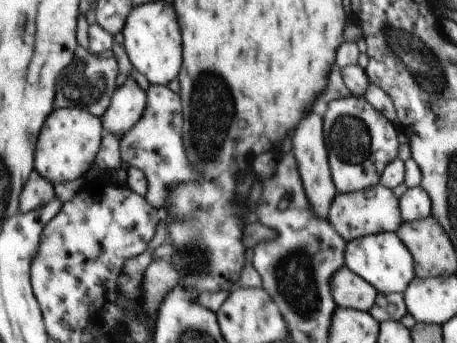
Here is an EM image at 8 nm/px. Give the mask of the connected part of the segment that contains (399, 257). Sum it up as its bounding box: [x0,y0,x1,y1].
[344,232,416,294]

